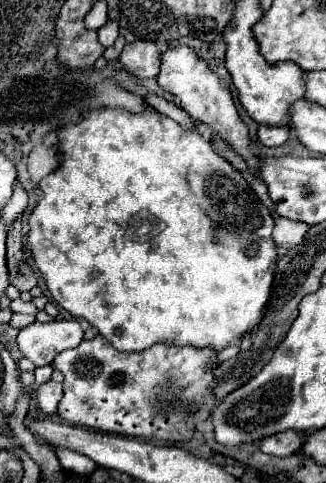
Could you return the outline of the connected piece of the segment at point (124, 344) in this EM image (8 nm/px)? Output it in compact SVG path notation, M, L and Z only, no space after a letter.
M150 105L140 113L132 113L120 107L102 107L88 111L88 115L80 119L80 123L58 129L58 153L60 165L38 183L42 197L28 217L28 243L34 263L42 273L50 295L62 309L66 309L74 317L84 317L118 351L144 351L154 343L188 343L194 347L214 347L216 351L220 351L228 347L232 339L242 337L246 331L254 329L260 323L278 261L276 245L272 241L274 219L262 205L258 195L252 191L248 181L242 177L242 173L236 171L226 159L222 159L212 149L210 141L206 141L196 131L184 131L180 123L160 115Z

